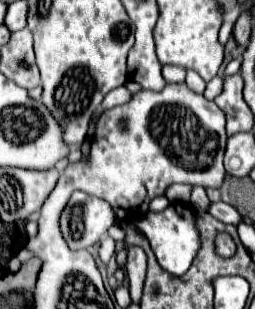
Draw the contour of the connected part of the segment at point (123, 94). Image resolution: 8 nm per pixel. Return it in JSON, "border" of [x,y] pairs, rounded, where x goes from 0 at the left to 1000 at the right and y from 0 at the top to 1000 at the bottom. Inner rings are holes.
{"border":[[[455,282],[455,288],[439,288],[439,294],[424,301],[424,314],[408,314],[400,346],[408,346],[408,353],[439,353],[439,346],[455,346],[455,340],[502,333],[502,320],[518,320],[510,294],[502,294],[494,282]]]}

